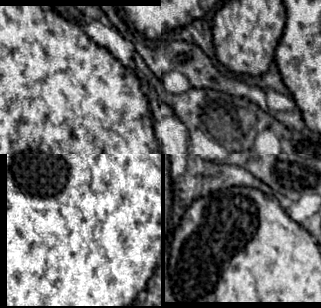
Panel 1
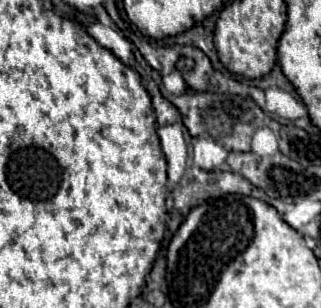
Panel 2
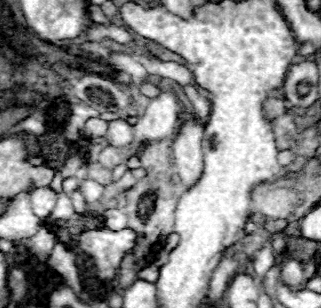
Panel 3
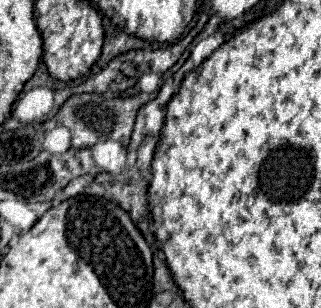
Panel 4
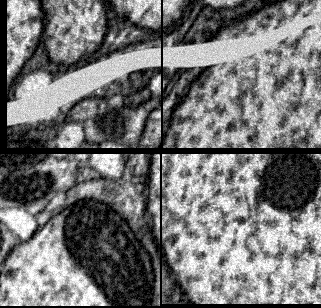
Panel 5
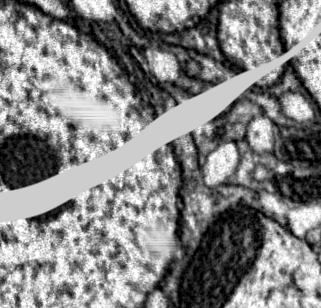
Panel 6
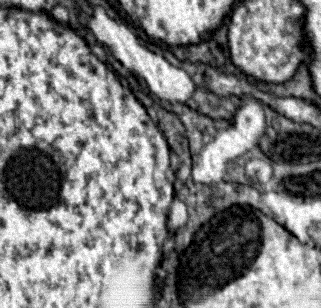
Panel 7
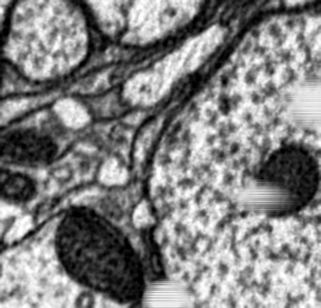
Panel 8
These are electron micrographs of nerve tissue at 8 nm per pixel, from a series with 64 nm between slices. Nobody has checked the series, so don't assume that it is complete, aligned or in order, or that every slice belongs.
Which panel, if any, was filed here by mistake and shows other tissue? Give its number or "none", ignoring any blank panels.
3

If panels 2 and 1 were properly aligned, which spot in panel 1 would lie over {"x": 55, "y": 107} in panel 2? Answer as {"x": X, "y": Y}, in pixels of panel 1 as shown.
{"x": 55, "y": 113}

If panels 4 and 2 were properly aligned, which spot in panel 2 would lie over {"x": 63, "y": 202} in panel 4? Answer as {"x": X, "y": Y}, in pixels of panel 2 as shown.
{"x": 257, "y": 202}

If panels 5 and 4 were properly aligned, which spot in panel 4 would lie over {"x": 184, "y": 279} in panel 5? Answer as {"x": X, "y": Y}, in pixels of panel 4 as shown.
{"x": 182, "y": 279}

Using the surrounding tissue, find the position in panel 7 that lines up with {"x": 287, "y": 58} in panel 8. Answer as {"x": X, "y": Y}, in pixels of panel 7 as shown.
{"x": 33, "y": 58}

